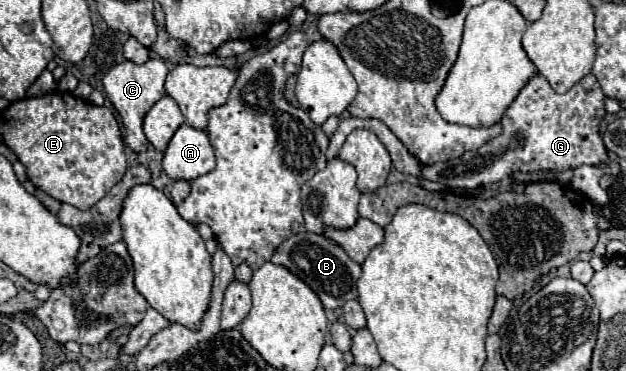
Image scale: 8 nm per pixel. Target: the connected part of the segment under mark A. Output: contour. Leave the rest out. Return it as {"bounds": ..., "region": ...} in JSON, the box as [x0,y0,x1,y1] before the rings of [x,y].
{"bounds":[163,123,215,181],"region":[[[183,123],[167,145],[163,157],[163,171],[175,181],[193,181],[213,169],[215,155],[207,131]]]}

